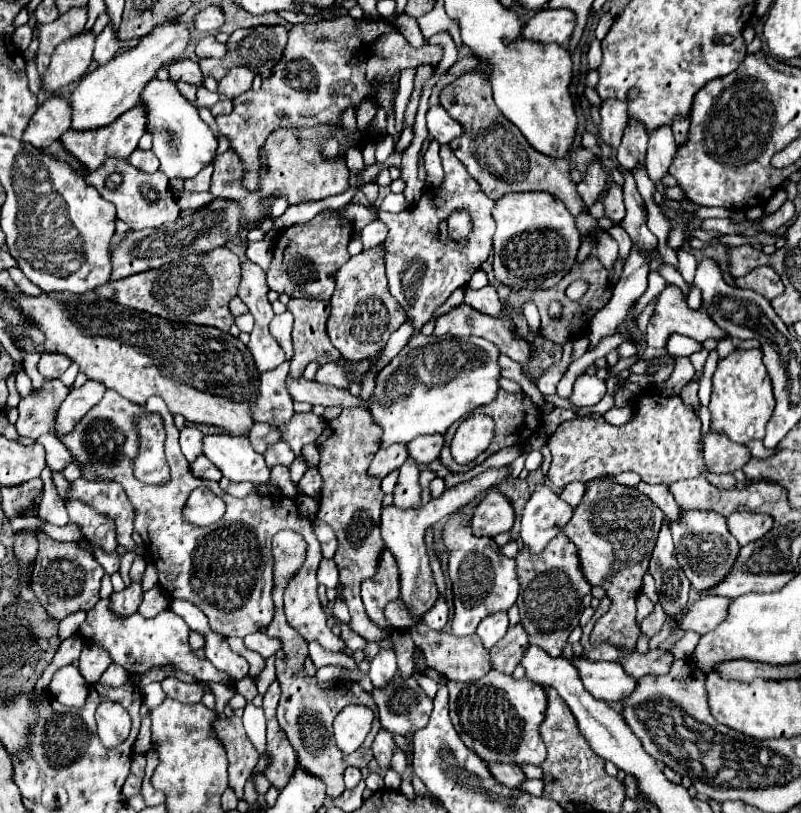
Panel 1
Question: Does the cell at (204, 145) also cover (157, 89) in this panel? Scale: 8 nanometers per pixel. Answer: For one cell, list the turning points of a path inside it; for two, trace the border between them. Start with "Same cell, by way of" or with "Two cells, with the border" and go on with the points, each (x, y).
Same cell, by way of (184, 113)

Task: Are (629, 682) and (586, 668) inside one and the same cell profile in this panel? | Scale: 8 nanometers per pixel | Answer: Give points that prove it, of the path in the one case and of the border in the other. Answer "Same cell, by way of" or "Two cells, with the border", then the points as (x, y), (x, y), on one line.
Same cell, by way of (615, 678)

